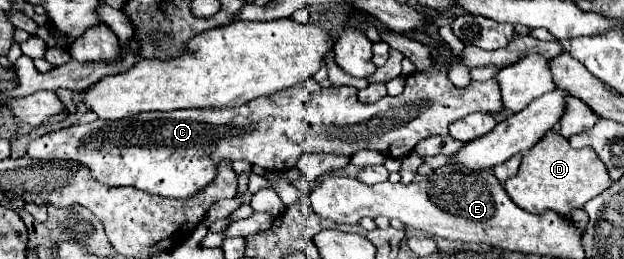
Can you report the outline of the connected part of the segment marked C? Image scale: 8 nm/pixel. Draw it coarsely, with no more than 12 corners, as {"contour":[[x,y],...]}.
{"contour":[[444,65],[396,97],[294,85],[240,107],[144,111],[34,139],[104,185],[188,199],[220,161],[402,159],[474,111]]}

